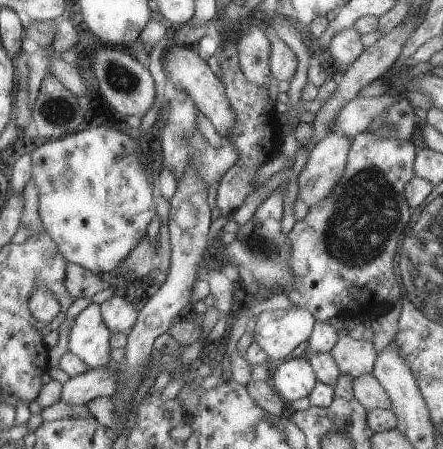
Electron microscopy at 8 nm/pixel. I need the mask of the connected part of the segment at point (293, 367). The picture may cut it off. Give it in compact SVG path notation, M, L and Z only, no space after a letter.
M306 356L276 364L269 379L270 387L287 403L308 397L315 383L317 379Z

